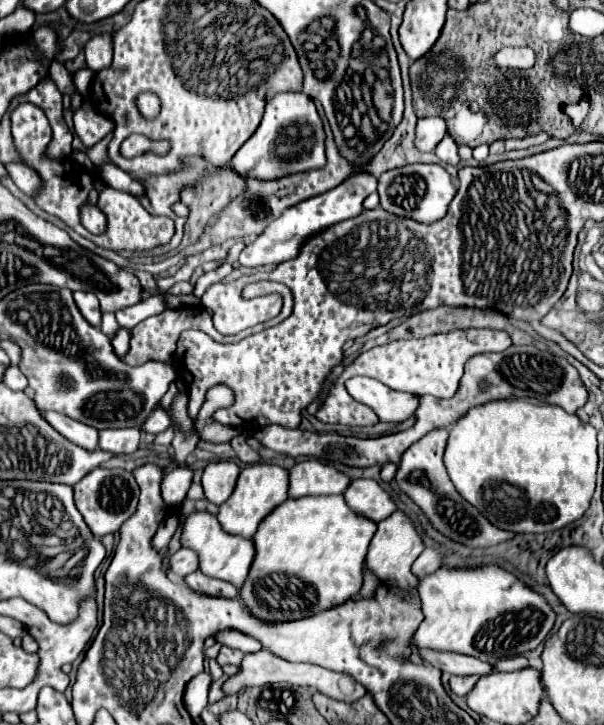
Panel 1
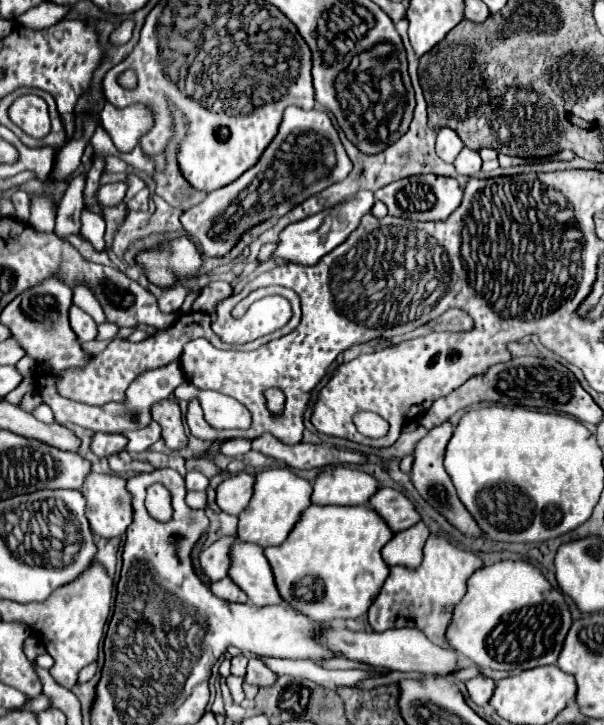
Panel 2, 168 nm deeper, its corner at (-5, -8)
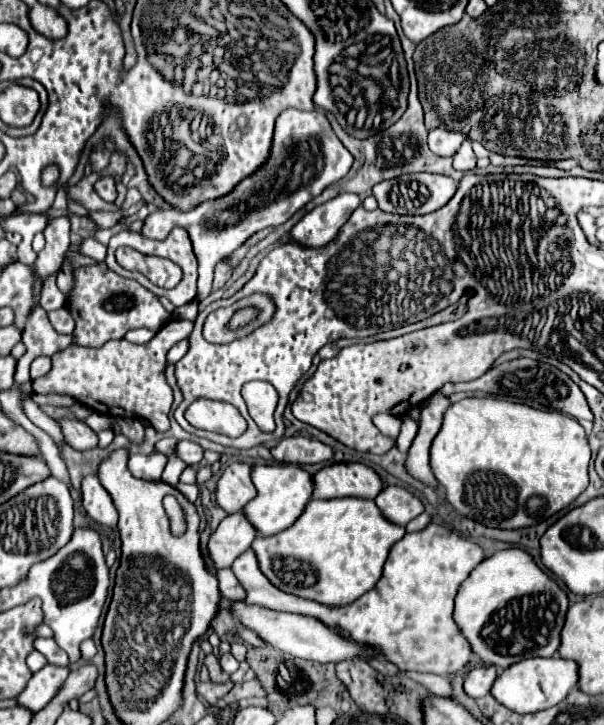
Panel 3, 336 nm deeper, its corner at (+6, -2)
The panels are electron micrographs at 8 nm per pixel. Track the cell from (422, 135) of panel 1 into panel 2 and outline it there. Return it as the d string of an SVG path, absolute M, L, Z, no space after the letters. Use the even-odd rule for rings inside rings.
M440 128L438 130L436 152L444 162L454 162L462 148L464 148L464 142L458 138L458 134L454 130L450 130L450 128Z

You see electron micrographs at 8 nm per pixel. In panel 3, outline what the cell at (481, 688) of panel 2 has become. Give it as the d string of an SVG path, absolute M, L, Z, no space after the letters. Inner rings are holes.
M475 666L465 676L465 682L463 682L465 694L471 696L471 698L483 698L491 690L491 684L493 684L495 676L497 676L495 668L491 668L491 666Z

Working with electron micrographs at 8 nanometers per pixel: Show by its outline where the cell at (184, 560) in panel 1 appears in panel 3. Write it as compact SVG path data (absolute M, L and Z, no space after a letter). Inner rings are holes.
M239 512L229 514L225 520L221 520L219 528L211 534L207 542L207 554L213 568L229 568L233 560L251 546L255 536L257 530Z

